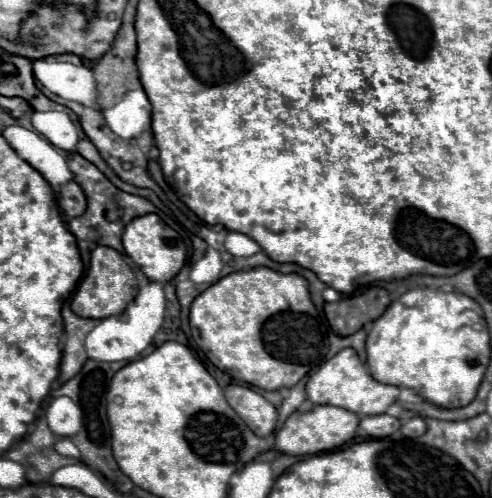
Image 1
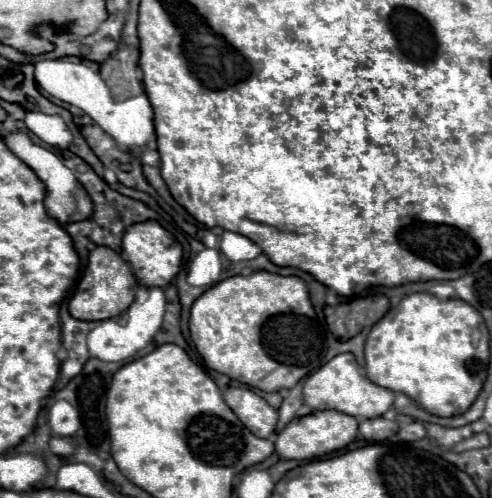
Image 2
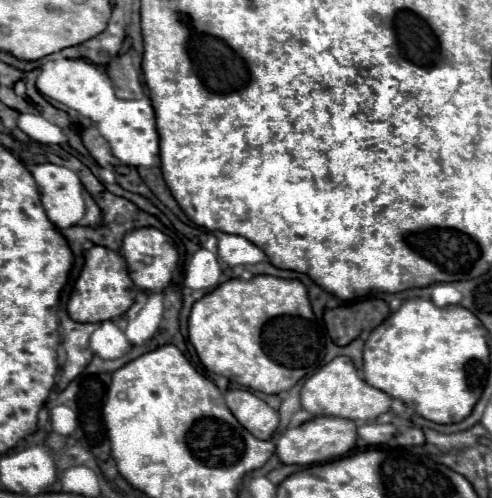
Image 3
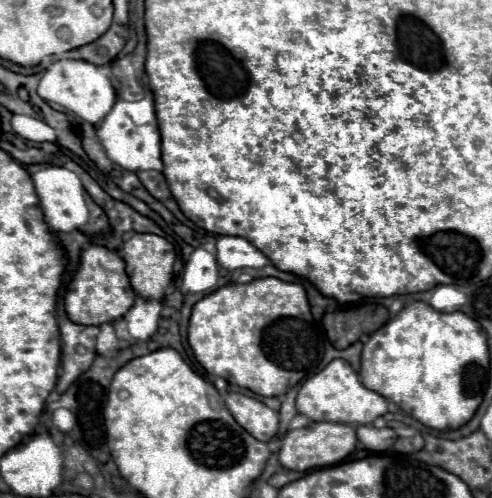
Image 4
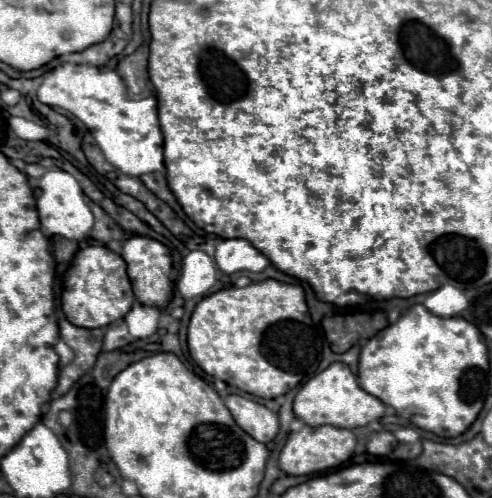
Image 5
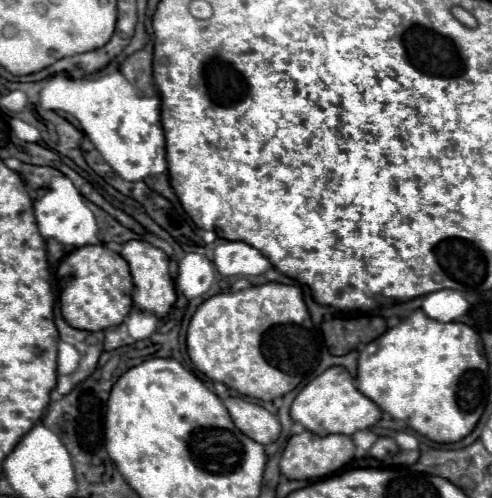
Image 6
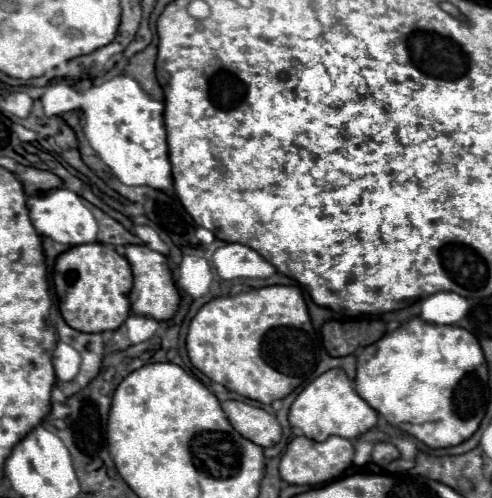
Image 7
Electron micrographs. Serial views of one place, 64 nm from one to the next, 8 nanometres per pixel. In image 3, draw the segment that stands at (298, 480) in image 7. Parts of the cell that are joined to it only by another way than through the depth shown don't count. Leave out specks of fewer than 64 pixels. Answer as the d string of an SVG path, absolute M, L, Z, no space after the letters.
M316 416L296 428L288 428L276 442L276 454L284 464L312 466L350 452L356 444L356 422L338 416Z

